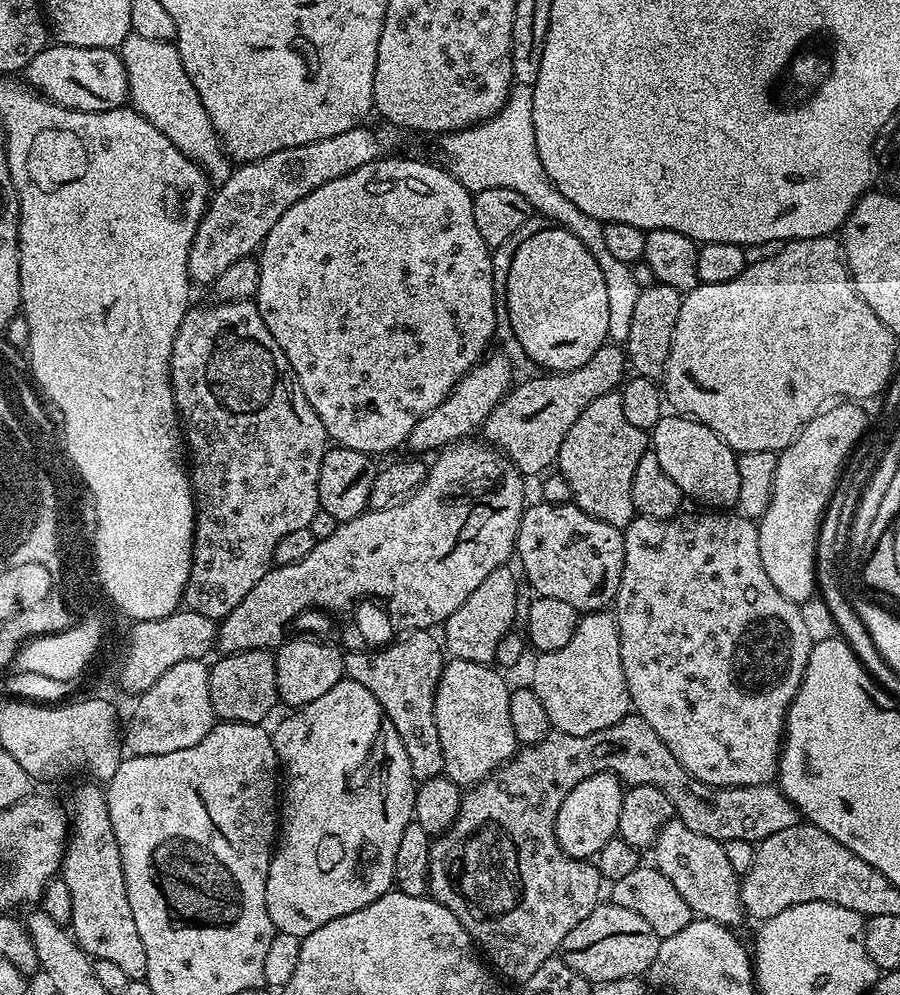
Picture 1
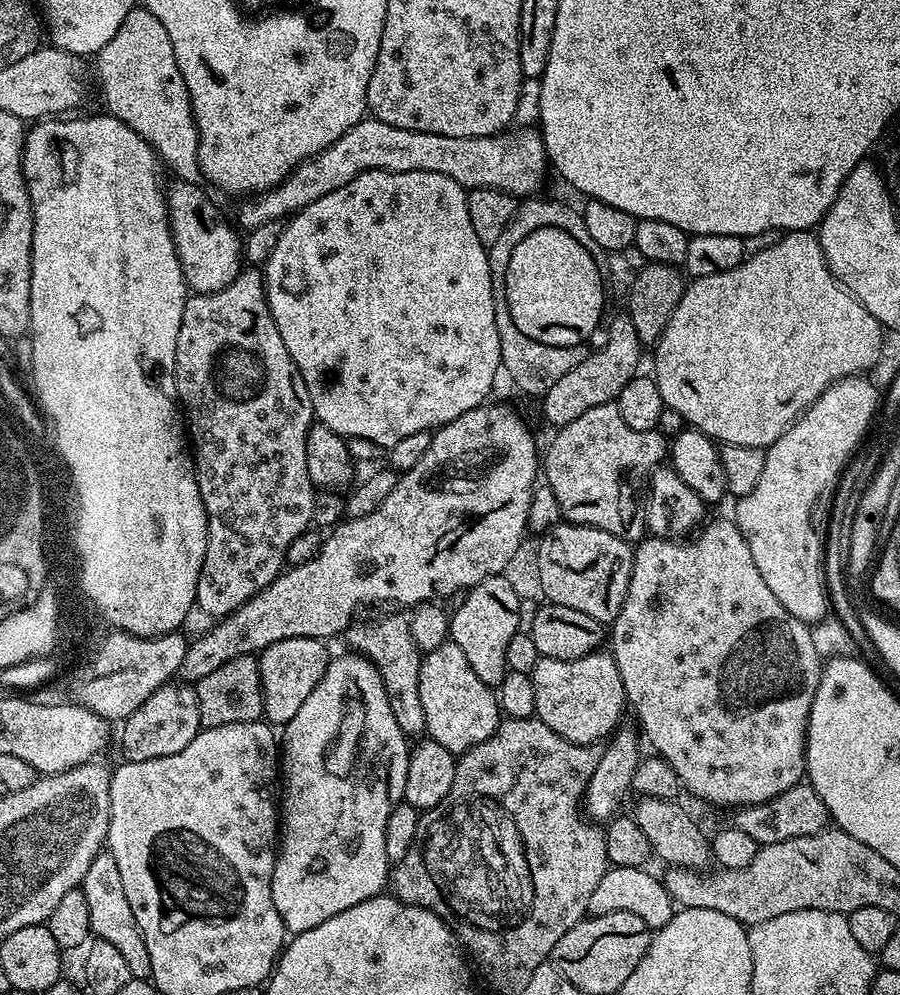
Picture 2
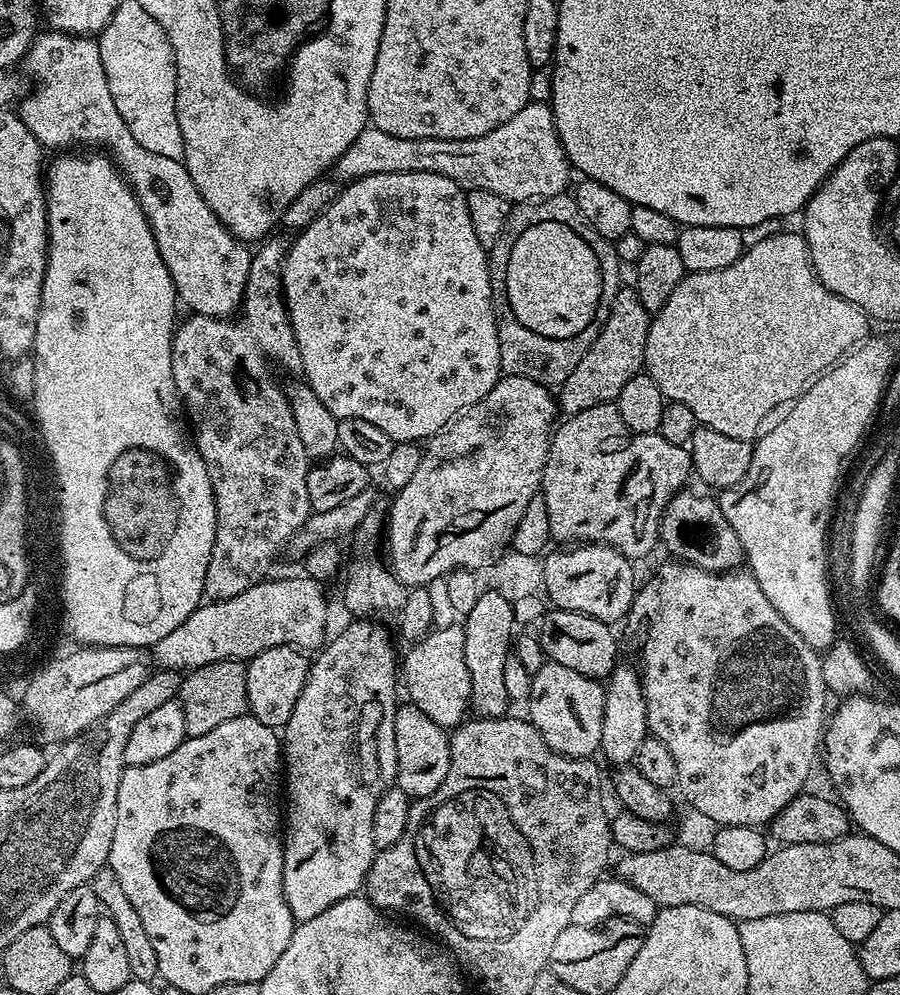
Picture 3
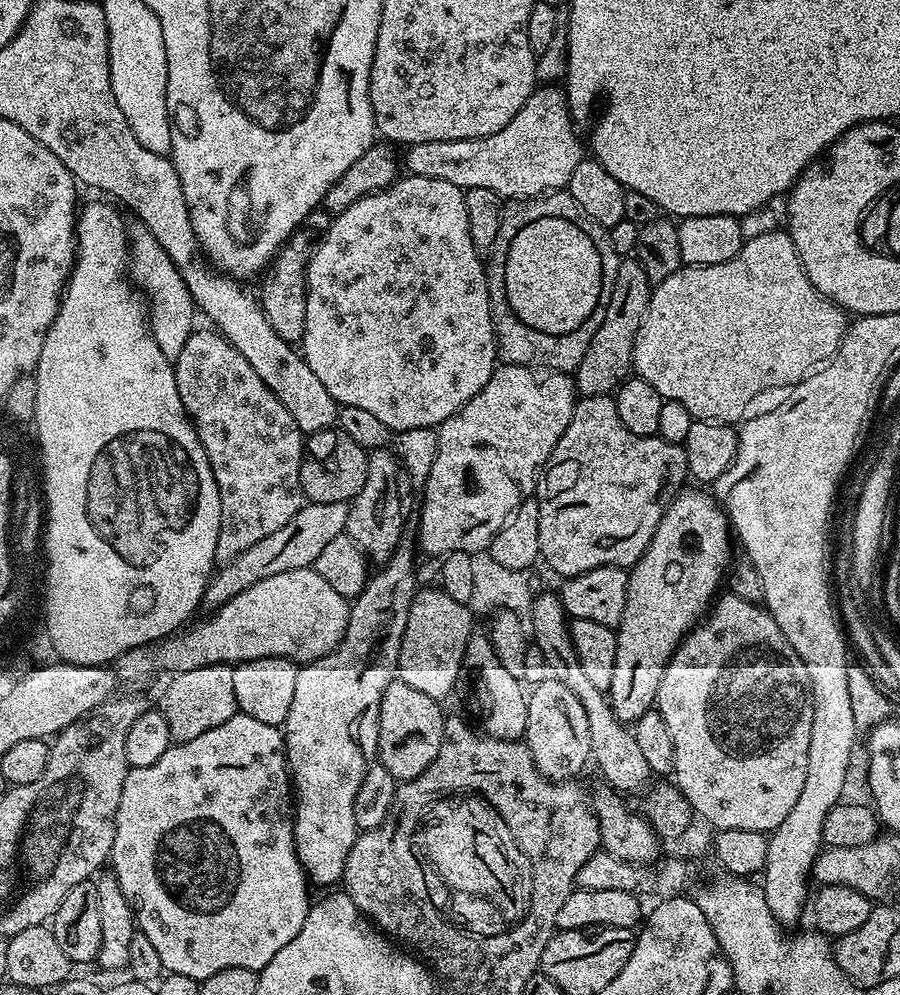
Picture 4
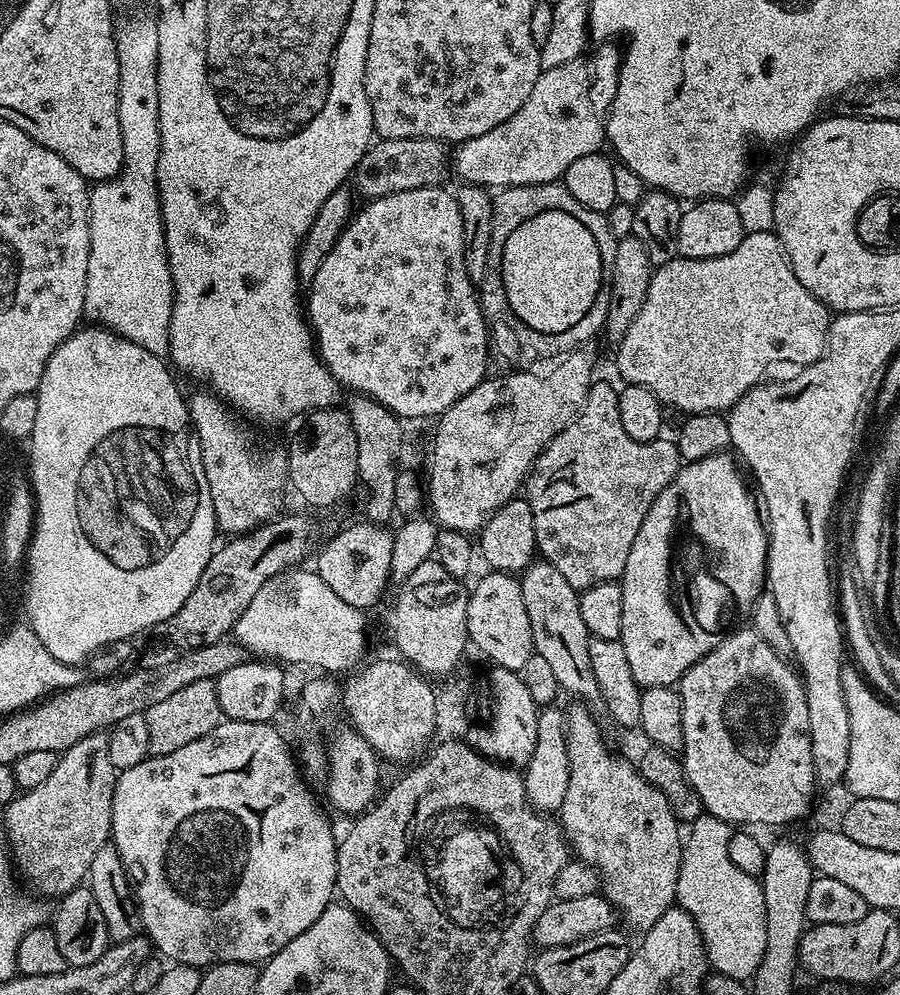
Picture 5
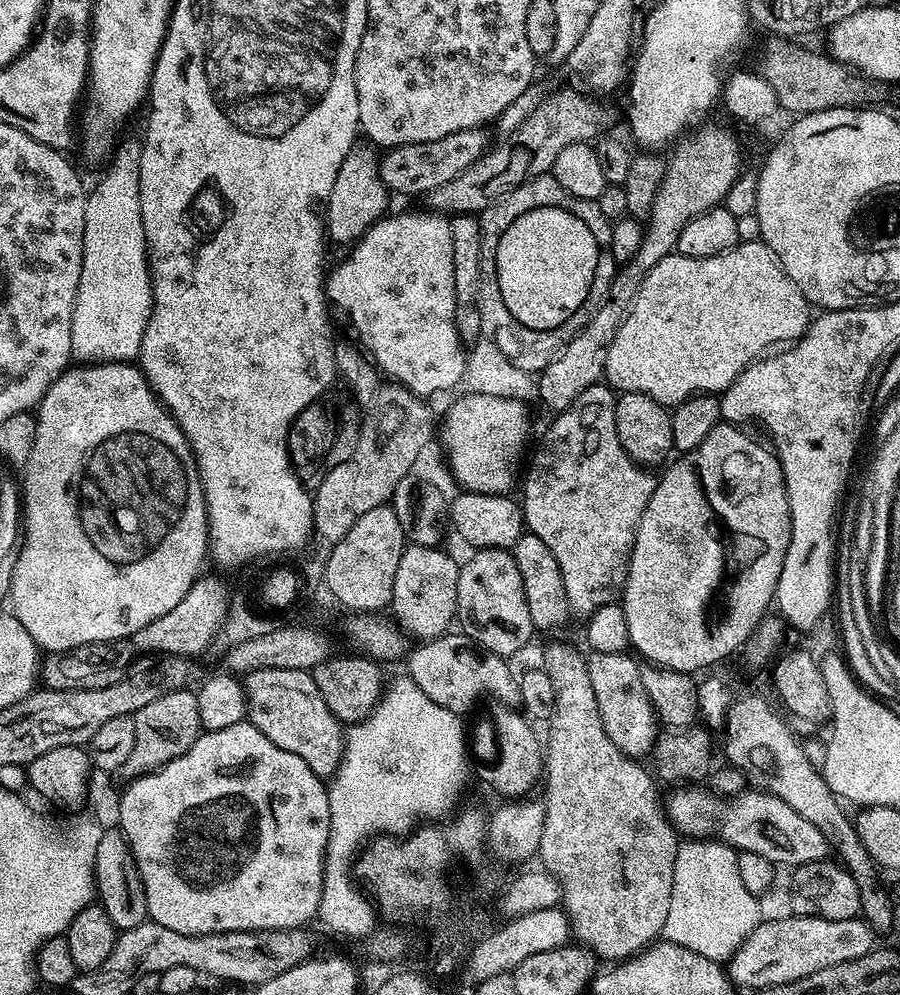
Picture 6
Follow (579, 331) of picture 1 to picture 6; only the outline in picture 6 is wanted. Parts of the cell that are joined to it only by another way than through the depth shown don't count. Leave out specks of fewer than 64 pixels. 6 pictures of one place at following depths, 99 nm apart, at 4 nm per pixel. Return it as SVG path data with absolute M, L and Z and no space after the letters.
M561 208L530 210L530 214L522 214L510 225L510 230L502 234L502 242L498 242L496 270L506 310L510 310L510 314L530 330L541 332L567 324L587 303L601 255L602 250L598 242L594 242L594 234L590 234L590 226L586 226L582 218L574 218L574 214Z

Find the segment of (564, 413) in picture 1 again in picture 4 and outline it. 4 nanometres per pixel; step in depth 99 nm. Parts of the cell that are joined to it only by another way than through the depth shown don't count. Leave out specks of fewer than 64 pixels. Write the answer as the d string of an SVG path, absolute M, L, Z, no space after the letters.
M621 259L618 274L612 283L612 291L607 293L606 303L602 308L602 326L598 326L594 338L590 338L590 346L586 346L586 354L582 354L582 362L574 373L576 390L581 397L615 393L616 389L629 379L633 371L634 342L638 338L638 329L646 318L653 287L652 281L646 278L646 270L642 270L639 260Z

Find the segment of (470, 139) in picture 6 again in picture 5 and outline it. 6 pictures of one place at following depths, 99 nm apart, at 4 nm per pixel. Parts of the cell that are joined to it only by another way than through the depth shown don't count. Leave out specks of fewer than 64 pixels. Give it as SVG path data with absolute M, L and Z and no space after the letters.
M377 139L369 148L368 153L360 159L354 173L356 180L355 191L361 192L364 198L375 198L378 196L389 196L402 190L418 190L419 188L434 188L445 183L448 172L450 176L450 148L443 140L381 140Z

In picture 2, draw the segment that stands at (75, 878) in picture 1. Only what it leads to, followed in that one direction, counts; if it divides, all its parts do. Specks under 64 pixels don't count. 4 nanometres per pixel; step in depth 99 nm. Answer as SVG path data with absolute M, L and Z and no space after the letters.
M102 850L94 862L90 862L90 870L86 870L82 887L90 914L91 935L97 940L110 942L110 946L122 954L132 979L149 979L152 975L150 953L146 951L146 942L142 938L142 930L138 930L138 922L134 922L134 910L130 910L130 902L126 902L126 890L122 890L122 874L118 874L118 862L114 862L111 852Z

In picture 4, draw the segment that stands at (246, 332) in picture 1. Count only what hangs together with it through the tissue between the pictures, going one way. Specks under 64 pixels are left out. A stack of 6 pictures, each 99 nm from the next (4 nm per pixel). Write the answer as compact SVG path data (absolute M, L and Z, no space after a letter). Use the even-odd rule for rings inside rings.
M298 227L284 245L276 251L270 270L263 273L259 281L258 303L270 326L289 342L300 342L304 338L306 326L306 294L308 293L308 263L312 257L313 241L304 237L305 229ZM194 330L186 338L178 358L176 370L176 395L185 413L192 419L194 431L200 439L202 455L208 460L208 470L214 474L218 497L218 531L216 534L216 560L233 560L242 550L250 550L254 542L262 542L274 530L286 526L306 499L299 484L299 468L303 462L306 436L290 418L290 410L254 374L250 362L238 354L235 346L219 332Z

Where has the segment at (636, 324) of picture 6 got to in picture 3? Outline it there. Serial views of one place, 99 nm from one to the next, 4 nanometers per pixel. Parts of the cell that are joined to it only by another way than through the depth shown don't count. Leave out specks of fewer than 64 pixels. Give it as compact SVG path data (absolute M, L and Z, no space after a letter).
M781 230L778 234L774 234L774 238L766 238L763 242L758 242L758 246L745 248L738 258L738 262L734 262L722 270L689 272L680 279L678 286L674 286L674 294L670 294L670 298L666 298L666 306L662 306L662 310L658 310L651 317L646 334L644 368L646 375L658 386L665 401L672 403L673 400L674 403L689 408L697 425L713 428L718 430L718 434L726 434L730 438L755 441L758 433L765 427L764 419L775 408L783 409L785 406L791 405L817 376L824 375L833 364L857 347L869 335L868 324L870 325L869 317L861 308L838 298L833 292L826 290L826 286L822 286L822 282L816 277L816 271L812 269L812 259L803 235L799 231Z

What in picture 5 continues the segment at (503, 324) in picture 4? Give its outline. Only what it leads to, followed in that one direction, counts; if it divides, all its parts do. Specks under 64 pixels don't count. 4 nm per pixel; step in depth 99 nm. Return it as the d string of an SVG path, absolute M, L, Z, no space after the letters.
M546 182L545 184L531 184L530 186L514 186L513 188L499 189L492 197L492 237L490 238L490 250L486 250L486 270L483 278L478 281L478 295L480 308L484 311L484 319L489 320L492 314L510 311L510 302L506 298L504 289L504 277L502 276L502 250L506 238L522 226L532 216L543 212L558 210L562 214L570 214L570 218L578 218L590 234L594 234L594 242L598 242L598 254L602 258L602 266L605 273L611 274L614 270L614 254L618 254L618 232L612 229L609 217L598 210L590 210L566 190L563 182Z

